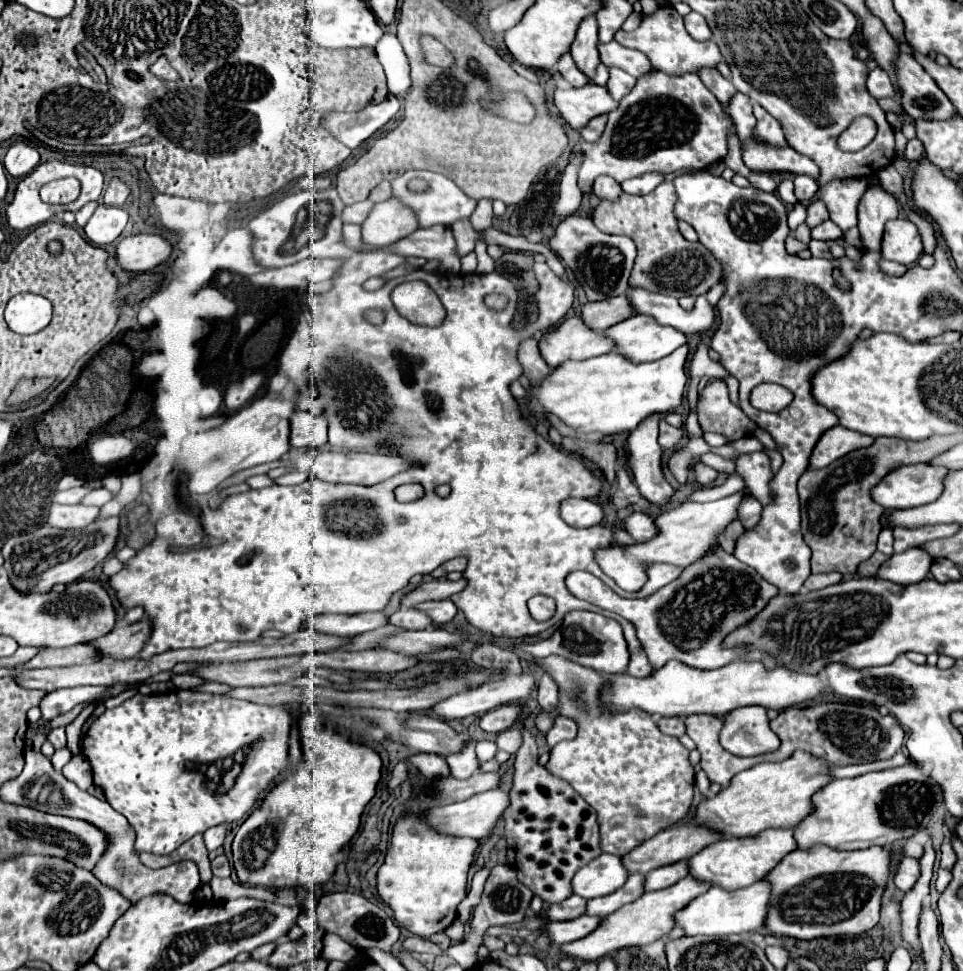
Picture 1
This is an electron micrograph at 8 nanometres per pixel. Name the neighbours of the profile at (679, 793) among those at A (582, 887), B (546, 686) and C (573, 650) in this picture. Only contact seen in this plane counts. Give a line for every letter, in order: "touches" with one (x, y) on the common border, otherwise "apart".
A: touches (611, 853)
B: touches (556, 684)
C: touches (573, 662)

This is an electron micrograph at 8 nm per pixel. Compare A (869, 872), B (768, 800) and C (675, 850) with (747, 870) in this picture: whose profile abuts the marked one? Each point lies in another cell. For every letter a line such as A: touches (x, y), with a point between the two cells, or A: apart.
A: touches (779, 862)
B: touches (758, 833)
C: touches (703, 848)

